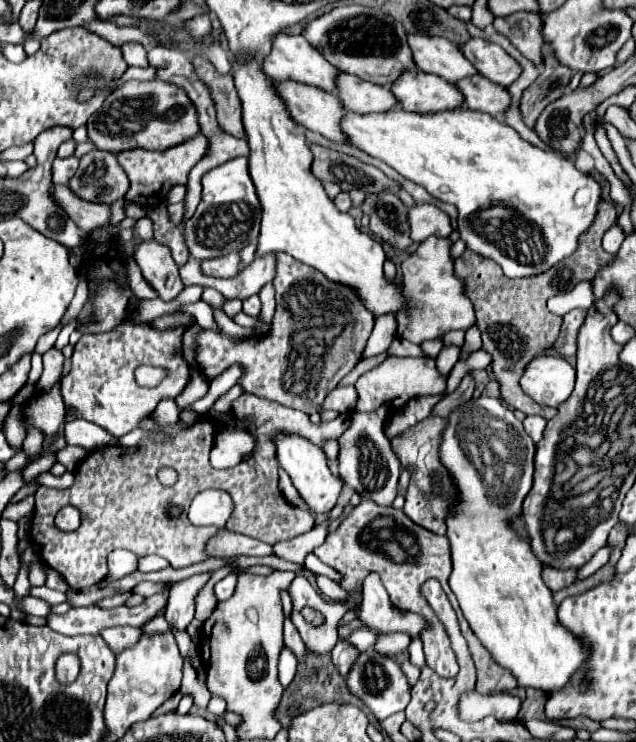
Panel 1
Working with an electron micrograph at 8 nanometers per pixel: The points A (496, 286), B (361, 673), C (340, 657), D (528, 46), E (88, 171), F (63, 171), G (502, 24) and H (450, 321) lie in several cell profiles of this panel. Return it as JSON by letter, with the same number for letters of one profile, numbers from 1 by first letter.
{"A":1,"B":2,"C":3,"D":4,"E":5,"F":6,"G":4,"H":7}

